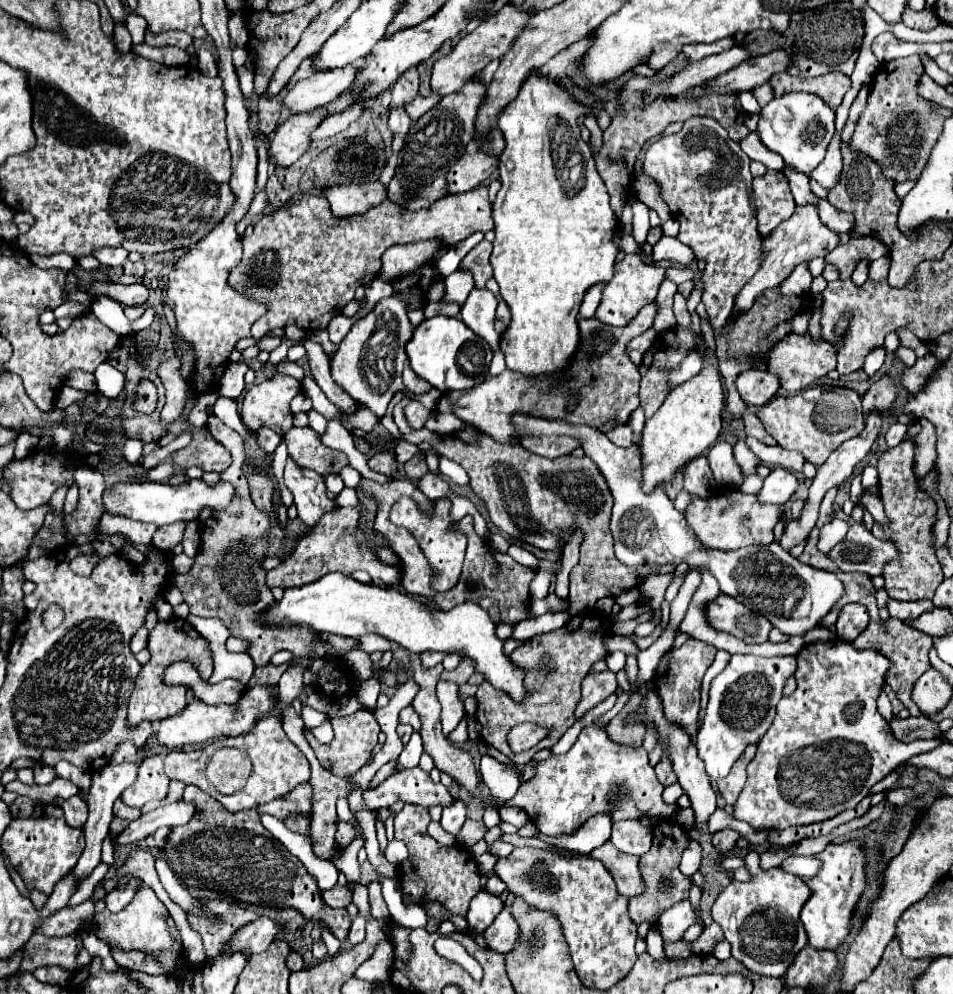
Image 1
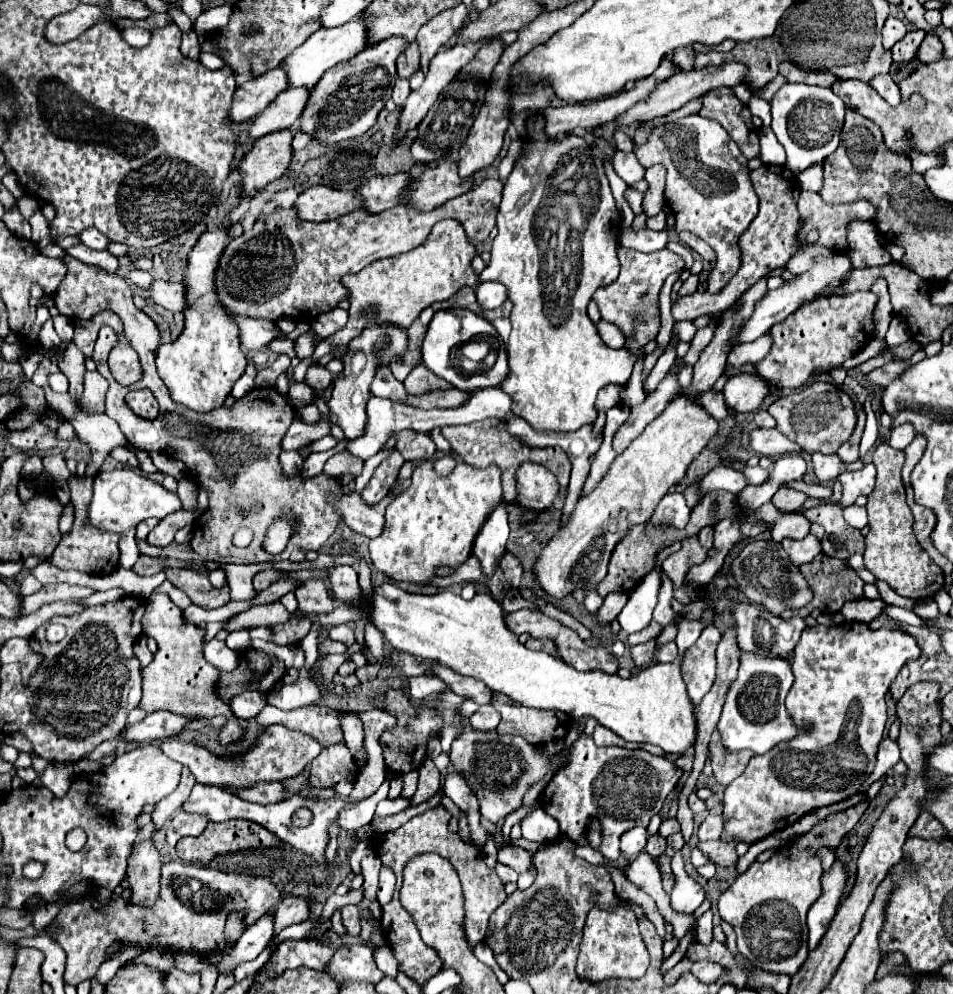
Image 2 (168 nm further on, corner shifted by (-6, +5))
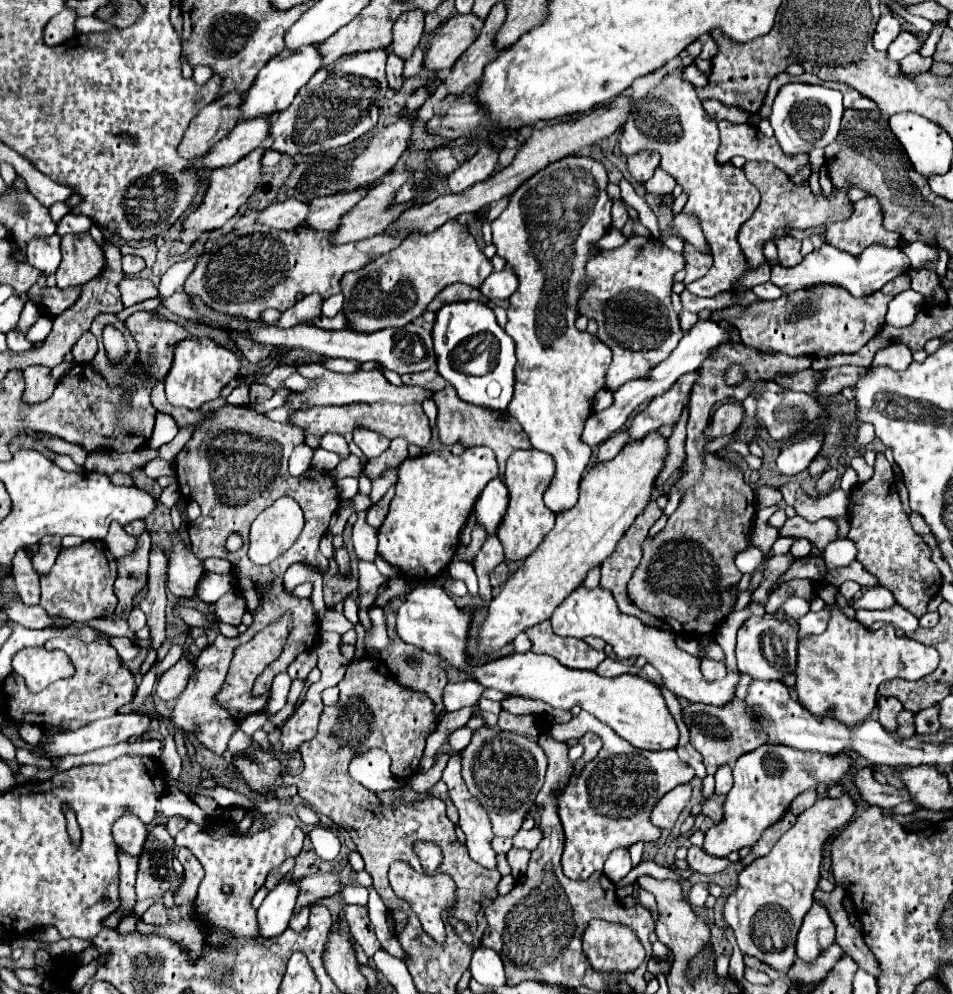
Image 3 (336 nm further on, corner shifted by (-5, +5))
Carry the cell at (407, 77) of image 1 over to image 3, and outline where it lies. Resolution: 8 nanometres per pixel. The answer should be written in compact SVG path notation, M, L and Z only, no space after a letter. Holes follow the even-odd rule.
M418 10L402 14L400 20L394 24L394 40L390 48L400 60L408 60L414 54L422 36L422 28L424 28L424 14Z

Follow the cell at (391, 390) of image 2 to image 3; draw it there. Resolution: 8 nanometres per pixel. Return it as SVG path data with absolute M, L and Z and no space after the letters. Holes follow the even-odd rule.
M292 374L290 378L286 378L284 382L282 382L282 386L286 386L286 388L290 388L290 390L294 390L294 392L298 392L298 390L308 390L308 388L314 388L316 386L316 380L310 380L310 378L304 378L302 374Z

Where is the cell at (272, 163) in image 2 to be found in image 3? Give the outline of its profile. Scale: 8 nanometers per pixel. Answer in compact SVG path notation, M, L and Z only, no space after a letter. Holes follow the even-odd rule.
M256 148L254 152L250 152L244 158L240 158L238 164L224 166L224 168L218 168L218 170L212 172L210 184L208 184L208 190L206 190L206 196L204 196L200 208L196 212L192 212L184 220L184 230L180 234L180 240L174 244L174 248L172 248L174 252L172 254L182 254L200 236L200 232L222 228L232 216L236 216L236 212L240 210L240 206L246 204L248 198L258 188L258 182L262 178L262 156L264 156L264 148Z

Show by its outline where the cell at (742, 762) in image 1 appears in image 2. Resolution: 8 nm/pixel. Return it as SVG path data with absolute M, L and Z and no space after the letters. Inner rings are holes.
M713 730L713 734L711 734L709 754L711 754L713 774L715 774L717 782L725 784L725 786L743 774L743 770L754 755L751 750L723 752L723 742L721 742L721 736L717 730Z

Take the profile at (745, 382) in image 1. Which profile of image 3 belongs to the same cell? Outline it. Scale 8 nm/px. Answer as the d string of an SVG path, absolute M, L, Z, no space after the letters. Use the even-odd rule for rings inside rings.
M726 402L726 404L722 404L722 406L714 412L714 418L712 418L708 436L710 436L710 438L718 438L718 436L732 434L732 432L738 430L738 426L742 424L742 418L744 418L744 406L742 406L742 404L736 404L736 402Z

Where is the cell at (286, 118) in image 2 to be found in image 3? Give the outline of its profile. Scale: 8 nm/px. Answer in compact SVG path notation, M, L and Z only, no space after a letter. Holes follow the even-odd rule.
M258 116L252 120L238 122L230 136L222 138L220 144L214 146L202 158L202 170L216 170L238 162L242 156L250 154L254 148L262 146L270 138L270 128L272 128L270 116Z

